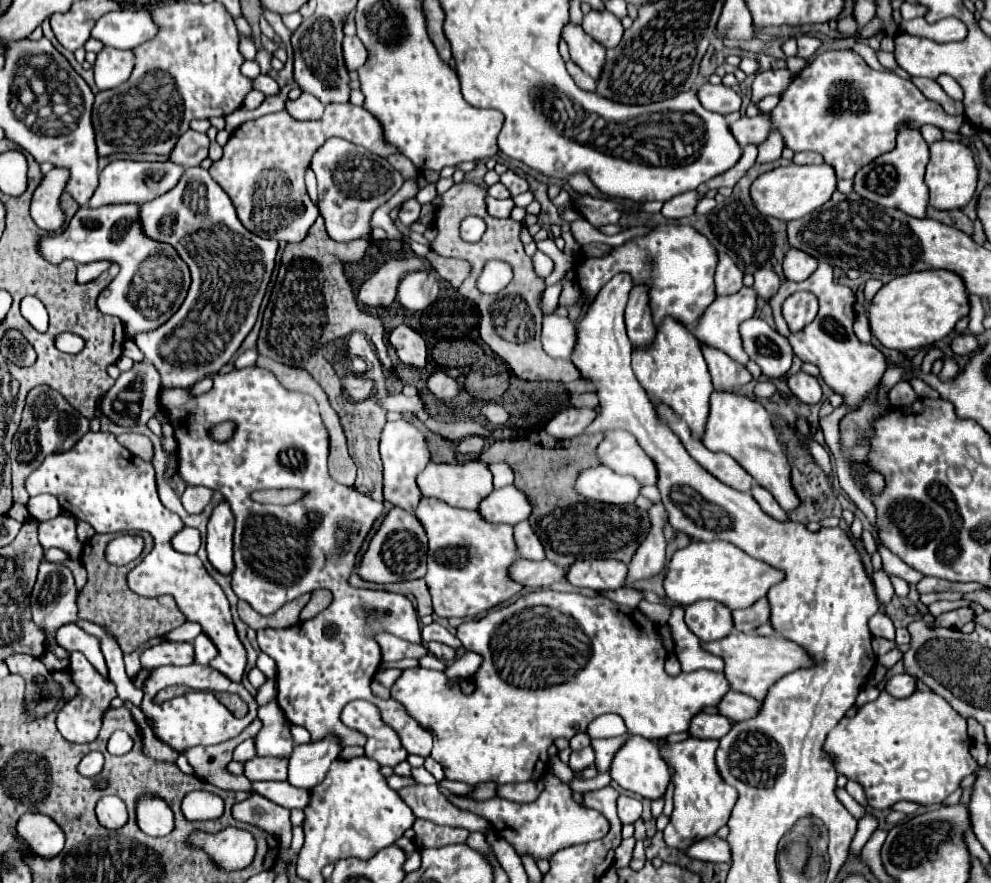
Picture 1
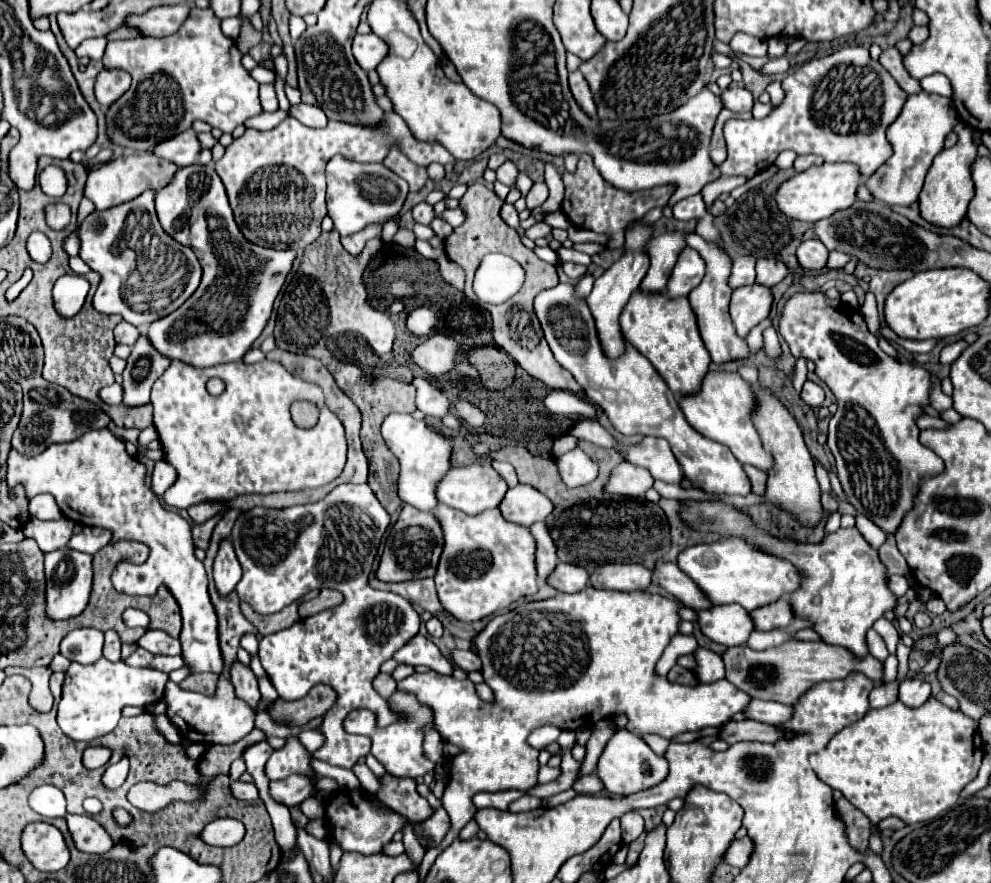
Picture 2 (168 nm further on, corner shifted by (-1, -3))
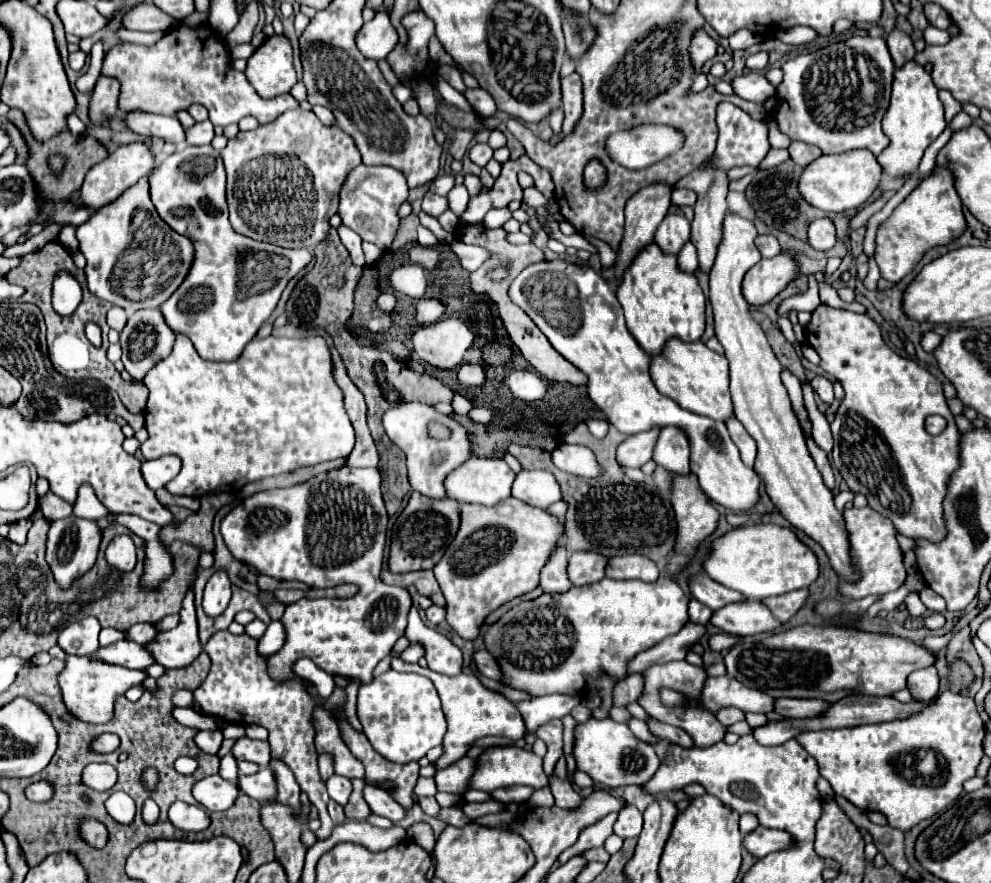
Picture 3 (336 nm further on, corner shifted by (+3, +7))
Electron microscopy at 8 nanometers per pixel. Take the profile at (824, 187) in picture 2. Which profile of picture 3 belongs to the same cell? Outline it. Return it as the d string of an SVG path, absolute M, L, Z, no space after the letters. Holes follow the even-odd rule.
M849 150L841 154L823 154L803 170L799 178L801 196L819 210L847 212L865 204L879 186L883 168L869 150Z

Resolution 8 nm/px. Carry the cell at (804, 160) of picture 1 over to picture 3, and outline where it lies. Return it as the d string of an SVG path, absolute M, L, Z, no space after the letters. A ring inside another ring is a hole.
M795 140L795 142L789 144L789 154L791 154L791 158L793 158L799 166L805 168L805 166L811 164L813 160L817 160L823 152L821 152L819 148L815 148L815 146L811 146L811 144L803 144L803 142Z

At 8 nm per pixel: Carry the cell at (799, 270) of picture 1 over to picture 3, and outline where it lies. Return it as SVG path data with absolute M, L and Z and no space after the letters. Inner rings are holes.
M823 216L811 222L809 226L809 244L817 250L831 250L837 242L835 236L835 224L831 218Z

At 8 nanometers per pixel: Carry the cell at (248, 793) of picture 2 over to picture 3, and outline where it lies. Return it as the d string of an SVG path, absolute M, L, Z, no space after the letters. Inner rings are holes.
M219 774L207 776L199 780L193 788L193 796L199 804L203 804L211 812L223 812L233 806L235 798L239 796L239 790L233 782L223 780Z

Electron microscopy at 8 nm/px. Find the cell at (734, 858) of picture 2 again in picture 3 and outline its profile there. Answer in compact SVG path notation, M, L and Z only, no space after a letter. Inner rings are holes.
M759 826L755 832L747 834L743 840L743 846L755 856L755 858L763 858L771 852L779 852L783 848L791 848L793 840L789 832L783 830L771 830L771 828L763 828Z

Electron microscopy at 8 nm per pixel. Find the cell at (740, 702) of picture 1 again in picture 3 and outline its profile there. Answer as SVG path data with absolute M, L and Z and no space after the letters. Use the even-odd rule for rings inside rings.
M779 698L775 702L775 712L787 718L815 718L821 716L829 704L825 700L795 700L795 698Z

